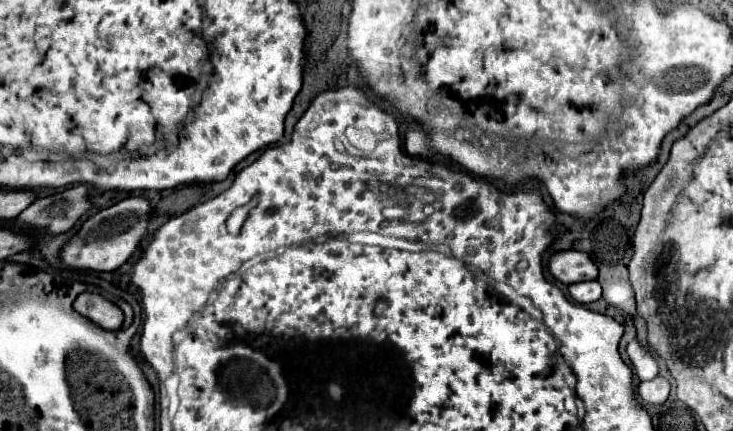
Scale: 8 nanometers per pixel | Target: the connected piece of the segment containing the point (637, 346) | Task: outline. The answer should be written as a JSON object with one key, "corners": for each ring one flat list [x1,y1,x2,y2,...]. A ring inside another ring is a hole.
{"corners":[[632,340,628,344,628,358,634,366,634,372,638,374,640,380,652,380,654,376,658,376,658,364,652,358,650,350,644,348,638,340]]}

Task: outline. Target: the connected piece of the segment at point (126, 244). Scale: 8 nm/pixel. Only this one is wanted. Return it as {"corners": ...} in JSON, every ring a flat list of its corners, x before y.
{"corners":[[128,196,118,204,100,210,90,216,76,236,68,240,68,244,60,252,60,260,68,268,94,270,94,272,114,272,136,252,142,240,148,238,150,218,154,216,154,208,146,196]]}

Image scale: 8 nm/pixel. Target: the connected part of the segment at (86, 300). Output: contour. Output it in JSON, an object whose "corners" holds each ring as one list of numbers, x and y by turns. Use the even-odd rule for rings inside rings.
{"corners":[[82,292,74,302,74,310,104,330,118,330,124,322,124,312,114,302,94,292]]}

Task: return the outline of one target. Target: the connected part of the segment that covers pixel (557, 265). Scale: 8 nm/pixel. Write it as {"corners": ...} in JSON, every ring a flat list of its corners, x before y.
{"corners":[[560,250,552,254,548,262,548,270,556,280,564,284,576,284,598,278,596,264,590,260,586,252,580,250]]}

